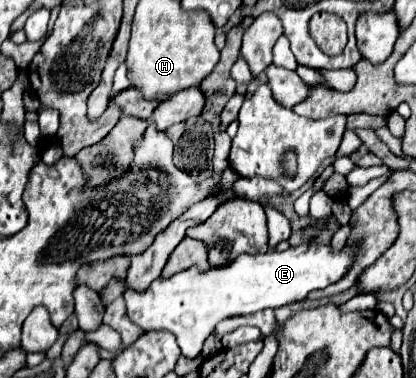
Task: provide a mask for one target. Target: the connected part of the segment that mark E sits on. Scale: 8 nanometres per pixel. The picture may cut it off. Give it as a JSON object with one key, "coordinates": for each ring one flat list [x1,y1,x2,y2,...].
{"coordinates":[[303,242,297,248,285,252,269,250,265,254,241,254,237,260,223,264,221,268,187,268,169,278,157,278,147,290,123,292,127,314,141,330,169,330,177,336,177,344,187,358,199,356,203,342,215,330,215,326,231,316,253,314,265,308,281,308,291,302,305,300,311,290,325,288,337,282,349,268,353,250,343,248,331,252,329,246,315,246]]}

